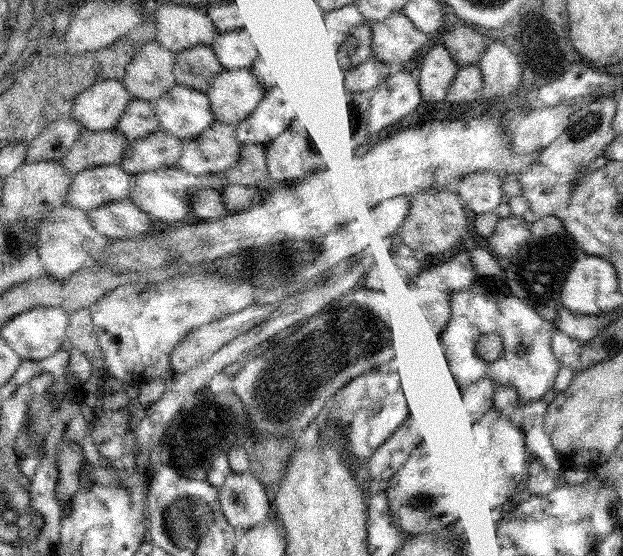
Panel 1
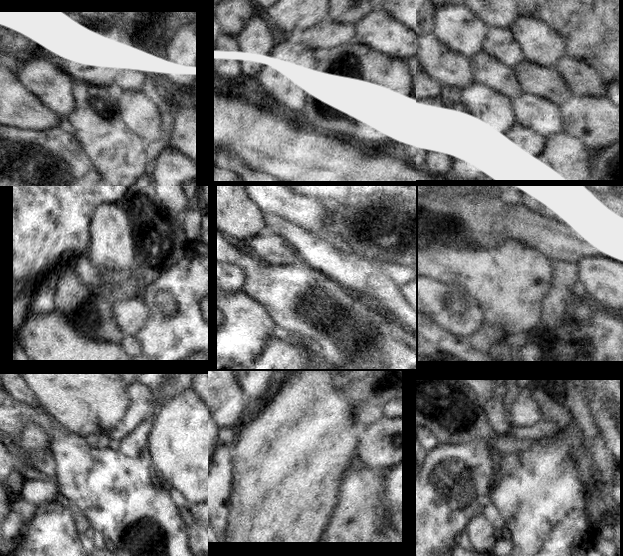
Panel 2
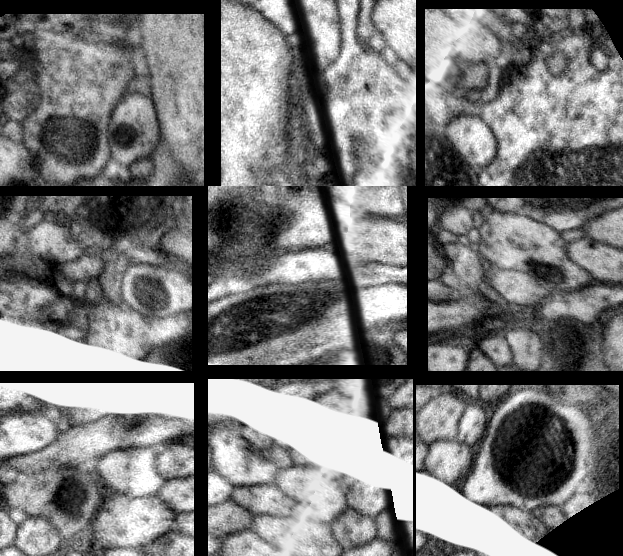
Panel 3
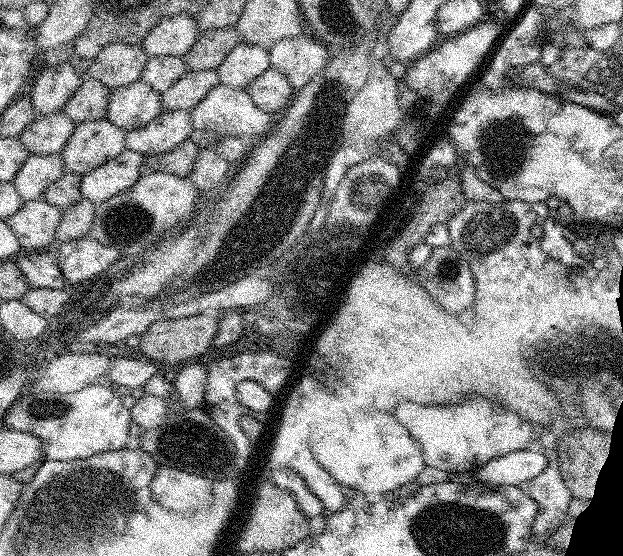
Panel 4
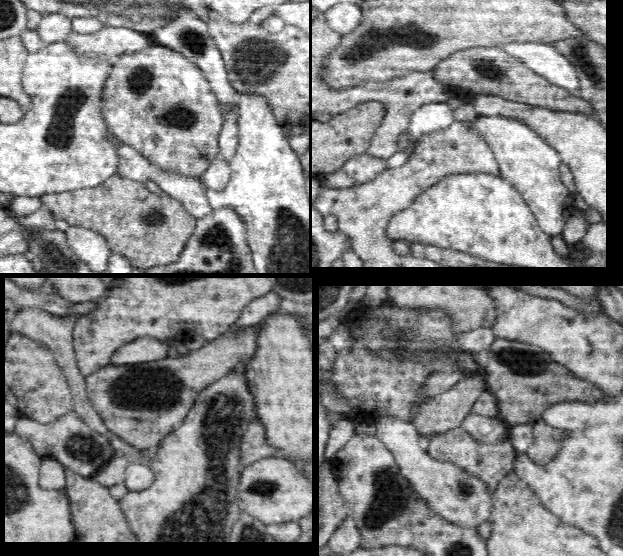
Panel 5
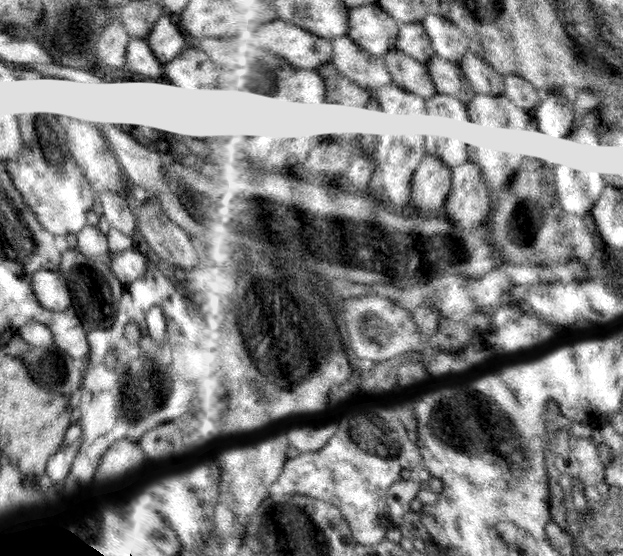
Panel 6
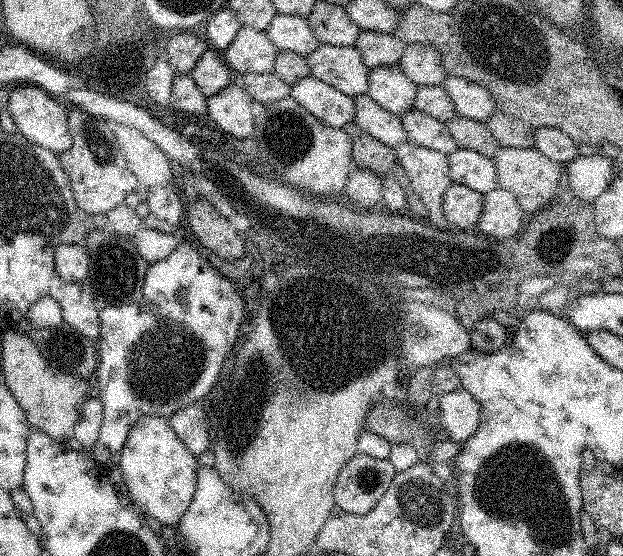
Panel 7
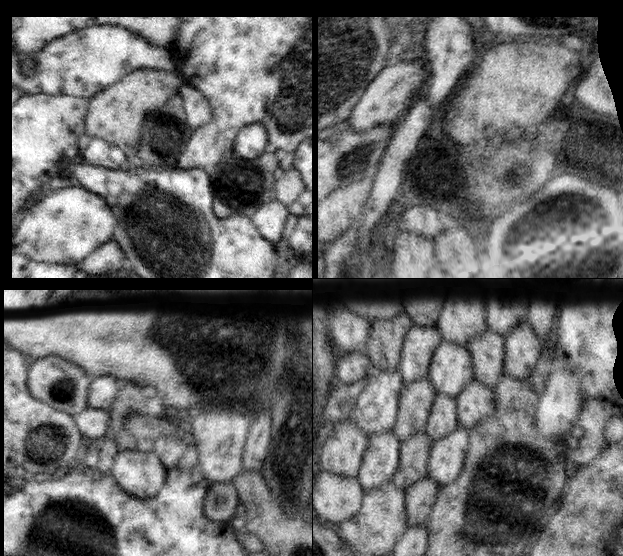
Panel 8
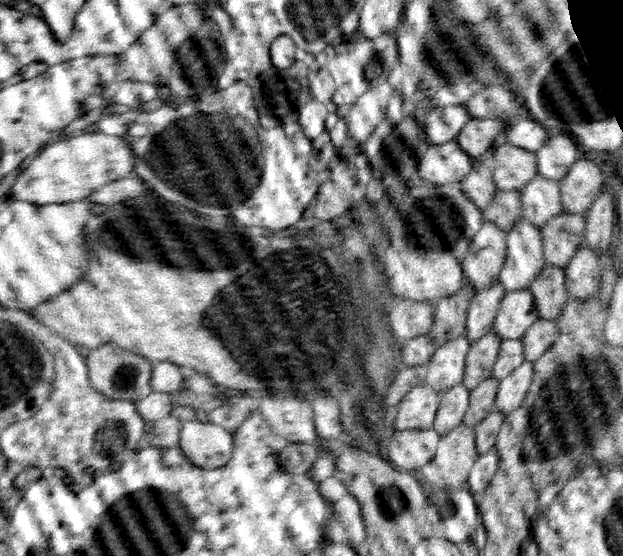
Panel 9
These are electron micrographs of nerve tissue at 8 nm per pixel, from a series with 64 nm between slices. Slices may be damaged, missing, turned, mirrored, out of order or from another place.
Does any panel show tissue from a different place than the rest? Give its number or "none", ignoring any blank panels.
5

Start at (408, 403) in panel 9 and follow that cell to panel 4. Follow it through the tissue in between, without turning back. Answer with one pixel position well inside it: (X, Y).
(270, 94)

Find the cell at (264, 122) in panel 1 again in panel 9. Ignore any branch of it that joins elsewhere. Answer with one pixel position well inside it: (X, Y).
(480, 267)

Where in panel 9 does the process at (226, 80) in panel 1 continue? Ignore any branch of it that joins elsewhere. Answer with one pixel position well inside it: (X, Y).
(525, 256)

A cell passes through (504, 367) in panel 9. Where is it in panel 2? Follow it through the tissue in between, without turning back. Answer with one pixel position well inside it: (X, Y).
(499, 44)

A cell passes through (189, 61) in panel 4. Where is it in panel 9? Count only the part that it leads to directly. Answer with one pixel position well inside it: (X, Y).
(480, 401)

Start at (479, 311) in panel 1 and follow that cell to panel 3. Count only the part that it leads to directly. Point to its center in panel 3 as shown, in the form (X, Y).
(360, 84)

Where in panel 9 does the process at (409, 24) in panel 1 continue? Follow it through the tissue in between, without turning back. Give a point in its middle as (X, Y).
(512, 166)

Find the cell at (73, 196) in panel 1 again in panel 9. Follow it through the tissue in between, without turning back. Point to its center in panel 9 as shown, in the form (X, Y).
(449, 415)

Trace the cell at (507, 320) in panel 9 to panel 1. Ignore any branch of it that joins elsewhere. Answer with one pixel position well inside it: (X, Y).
(183, 113)

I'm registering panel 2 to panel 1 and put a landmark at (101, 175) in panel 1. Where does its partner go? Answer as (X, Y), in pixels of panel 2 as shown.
(541, 104)

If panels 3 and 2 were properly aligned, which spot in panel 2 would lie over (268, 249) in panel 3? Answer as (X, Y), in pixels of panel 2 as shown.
(343, 289)

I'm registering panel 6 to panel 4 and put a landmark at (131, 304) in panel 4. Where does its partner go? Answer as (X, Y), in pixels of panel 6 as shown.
(167, 169)

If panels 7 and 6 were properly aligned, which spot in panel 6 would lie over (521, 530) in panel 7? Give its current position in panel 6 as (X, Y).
(484, 475)

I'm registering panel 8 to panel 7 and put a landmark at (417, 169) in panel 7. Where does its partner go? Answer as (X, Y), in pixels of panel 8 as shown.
(378, 400)

